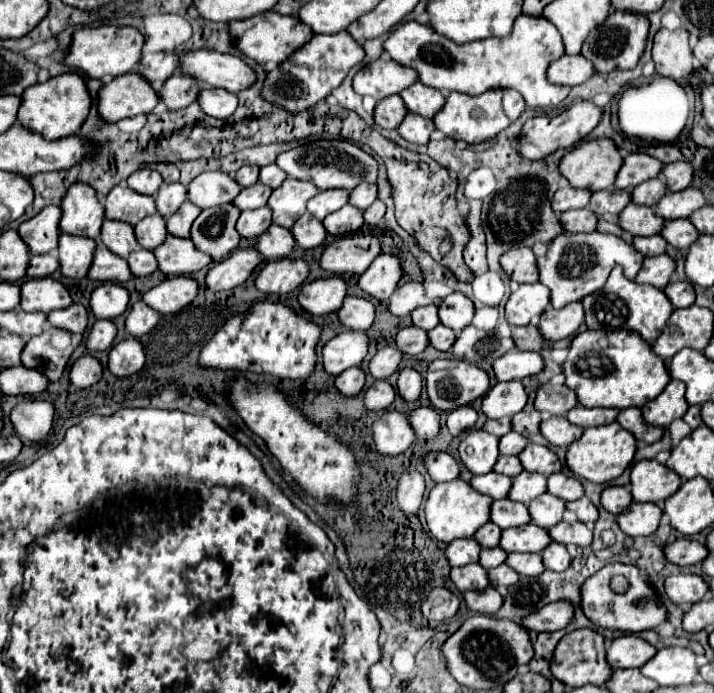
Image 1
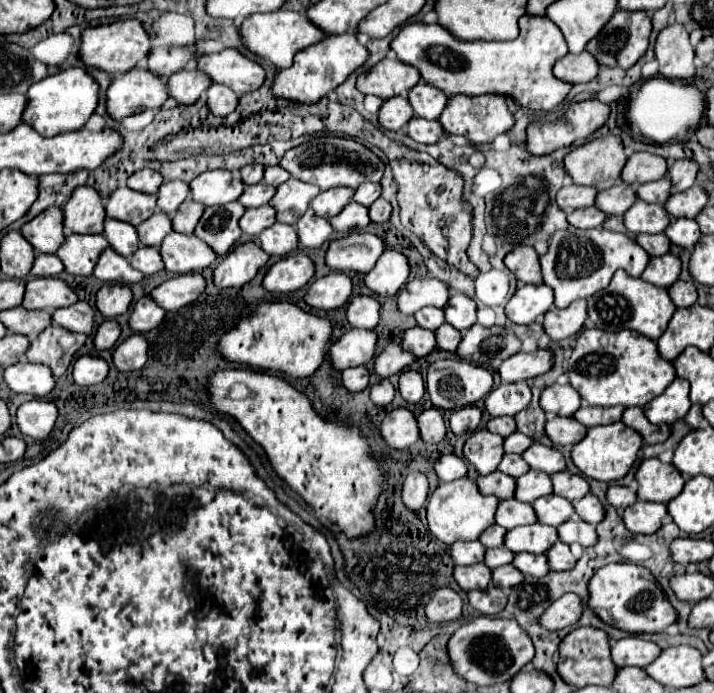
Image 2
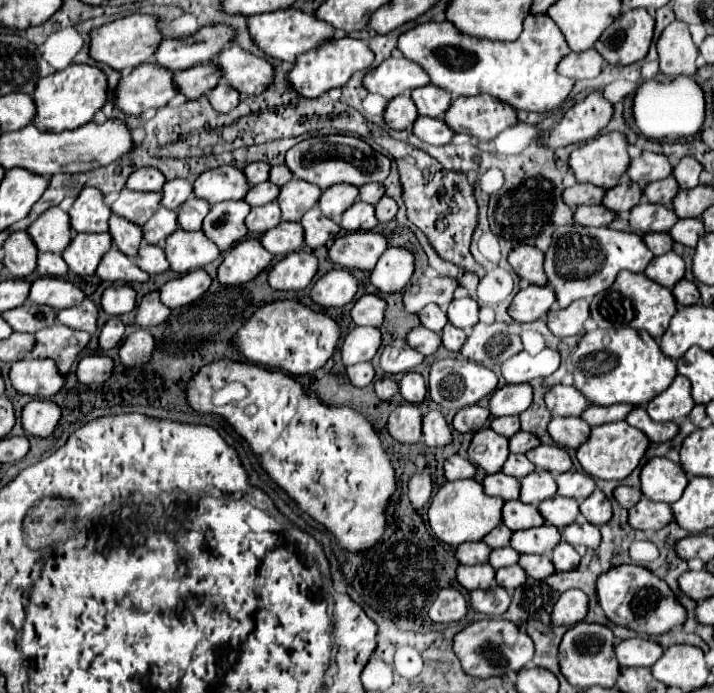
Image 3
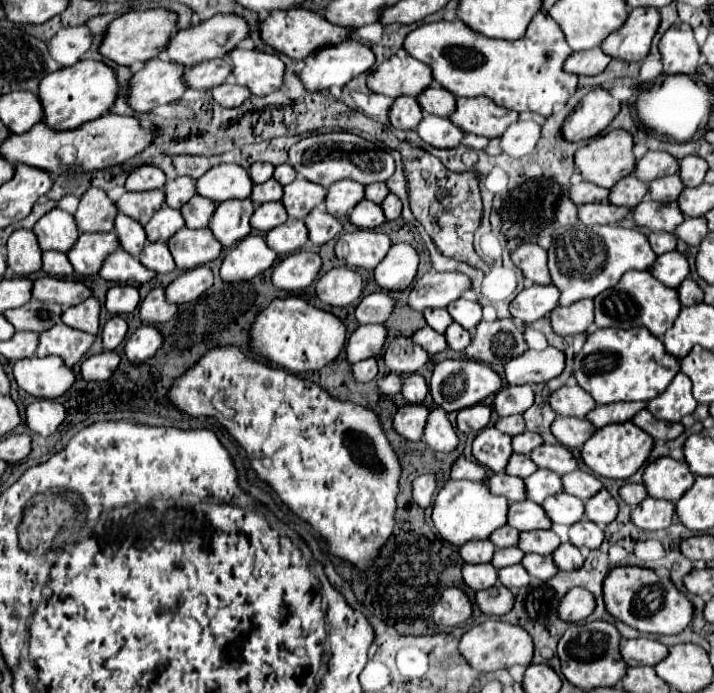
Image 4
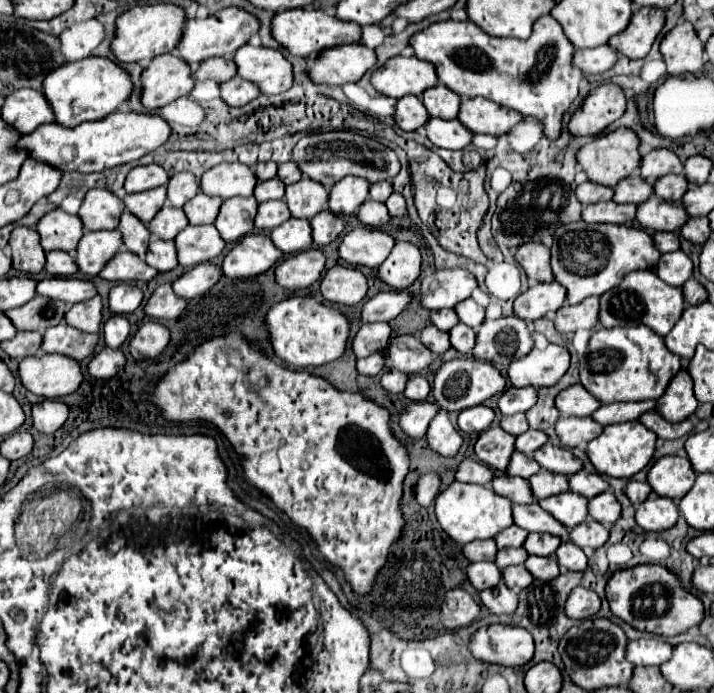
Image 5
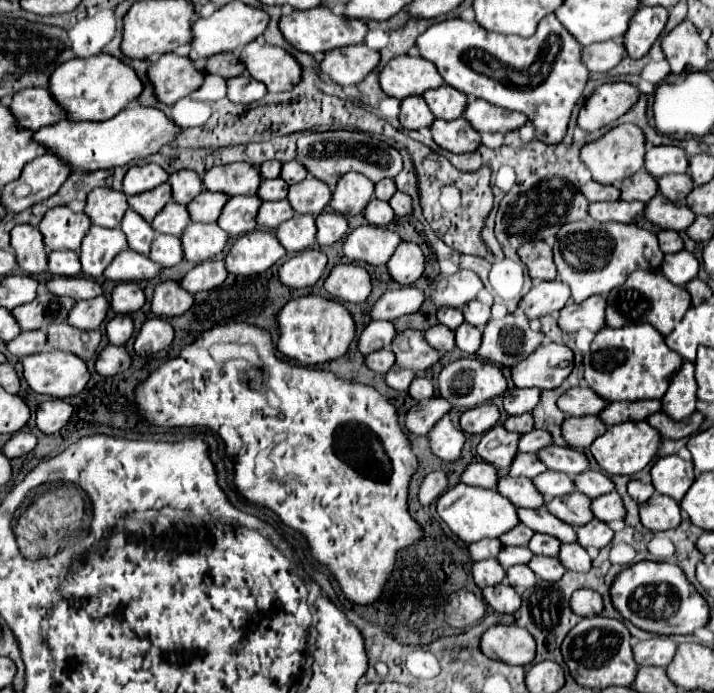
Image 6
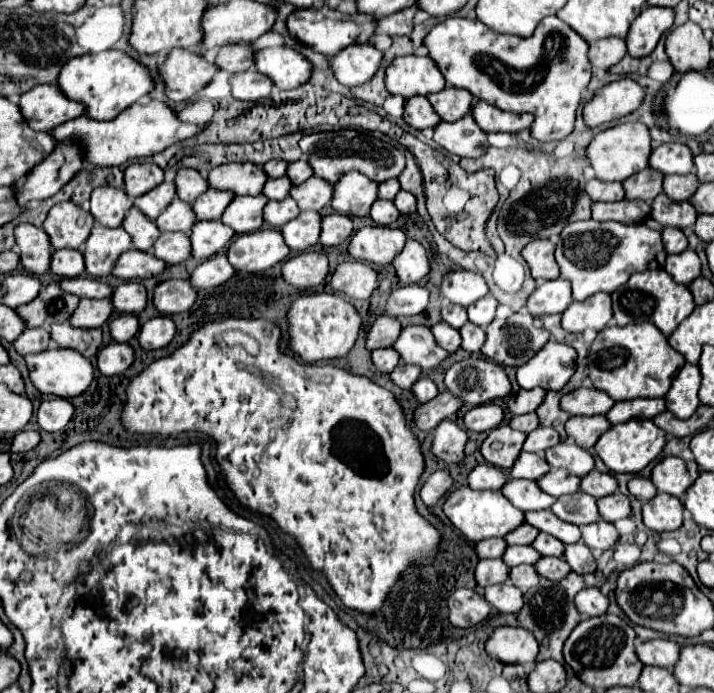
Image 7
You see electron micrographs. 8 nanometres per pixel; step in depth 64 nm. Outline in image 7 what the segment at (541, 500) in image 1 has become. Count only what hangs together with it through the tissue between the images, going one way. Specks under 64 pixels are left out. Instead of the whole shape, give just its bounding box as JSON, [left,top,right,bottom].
[550,492,598,526]

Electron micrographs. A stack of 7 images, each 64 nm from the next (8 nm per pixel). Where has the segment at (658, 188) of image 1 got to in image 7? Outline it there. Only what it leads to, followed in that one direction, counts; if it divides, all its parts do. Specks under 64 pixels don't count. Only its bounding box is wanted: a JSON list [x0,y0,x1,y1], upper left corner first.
[664,172,698,202]

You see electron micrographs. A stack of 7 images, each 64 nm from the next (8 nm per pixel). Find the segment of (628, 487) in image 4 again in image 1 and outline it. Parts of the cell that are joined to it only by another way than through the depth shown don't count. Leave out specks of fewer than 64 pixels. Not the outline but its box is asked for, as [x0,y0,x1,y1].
[600,486,632,514]

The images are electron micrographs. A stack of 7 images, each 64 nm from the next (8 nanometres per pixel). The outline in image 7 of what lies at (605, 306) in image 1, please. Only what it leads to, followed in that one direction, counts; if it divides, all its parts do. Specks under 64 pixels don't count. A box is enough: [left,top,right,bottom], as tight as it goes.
[612,268,694,336]

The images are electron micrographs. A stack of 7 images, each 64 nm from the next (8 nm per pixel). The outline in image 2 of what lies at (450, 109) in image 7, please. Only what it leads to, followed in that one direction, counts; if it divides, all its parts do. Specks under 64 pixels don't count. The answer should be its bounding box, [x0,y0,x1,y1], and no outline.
[408,82,448,120]

